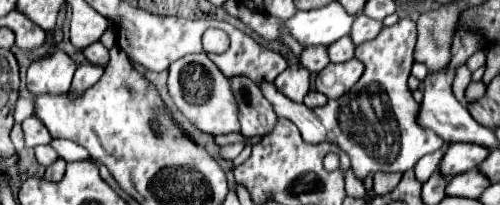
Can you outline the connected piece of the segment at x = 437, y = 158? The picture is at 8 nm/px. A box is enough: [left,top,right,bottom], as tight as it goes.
[414,143,452,181]

